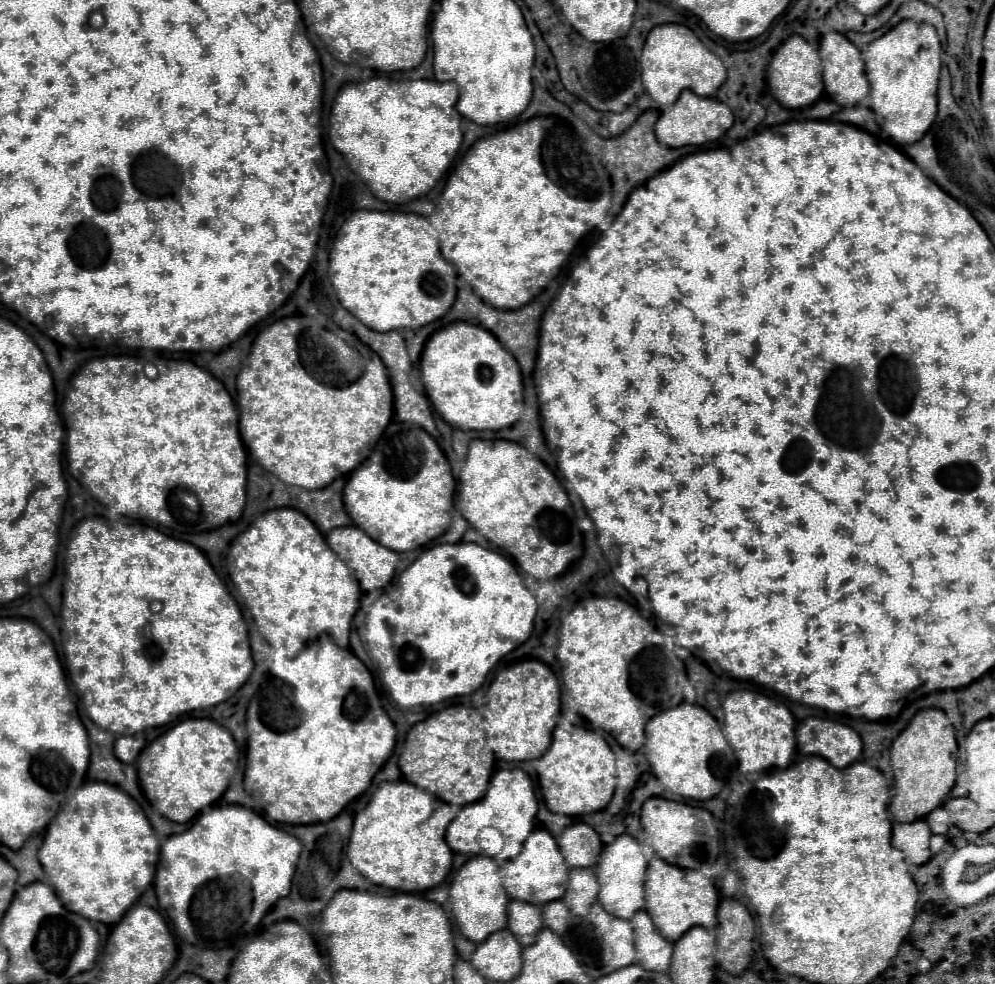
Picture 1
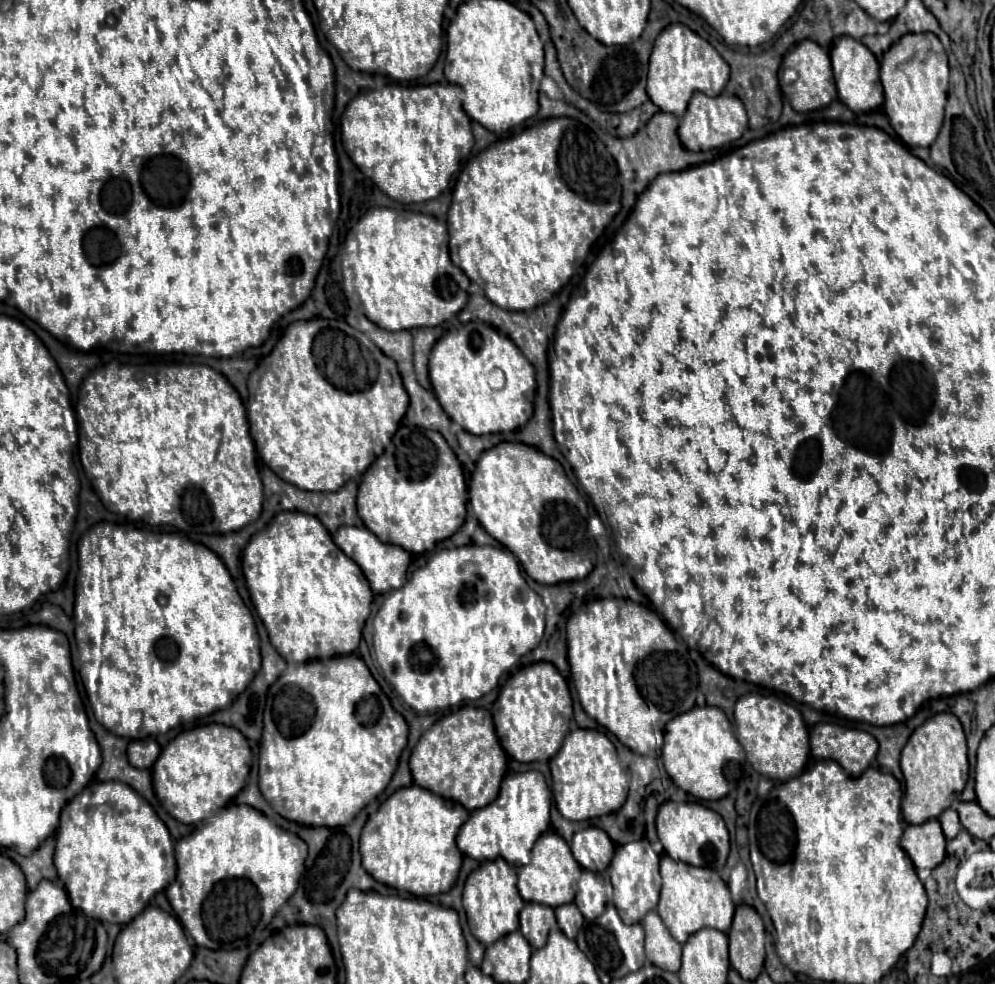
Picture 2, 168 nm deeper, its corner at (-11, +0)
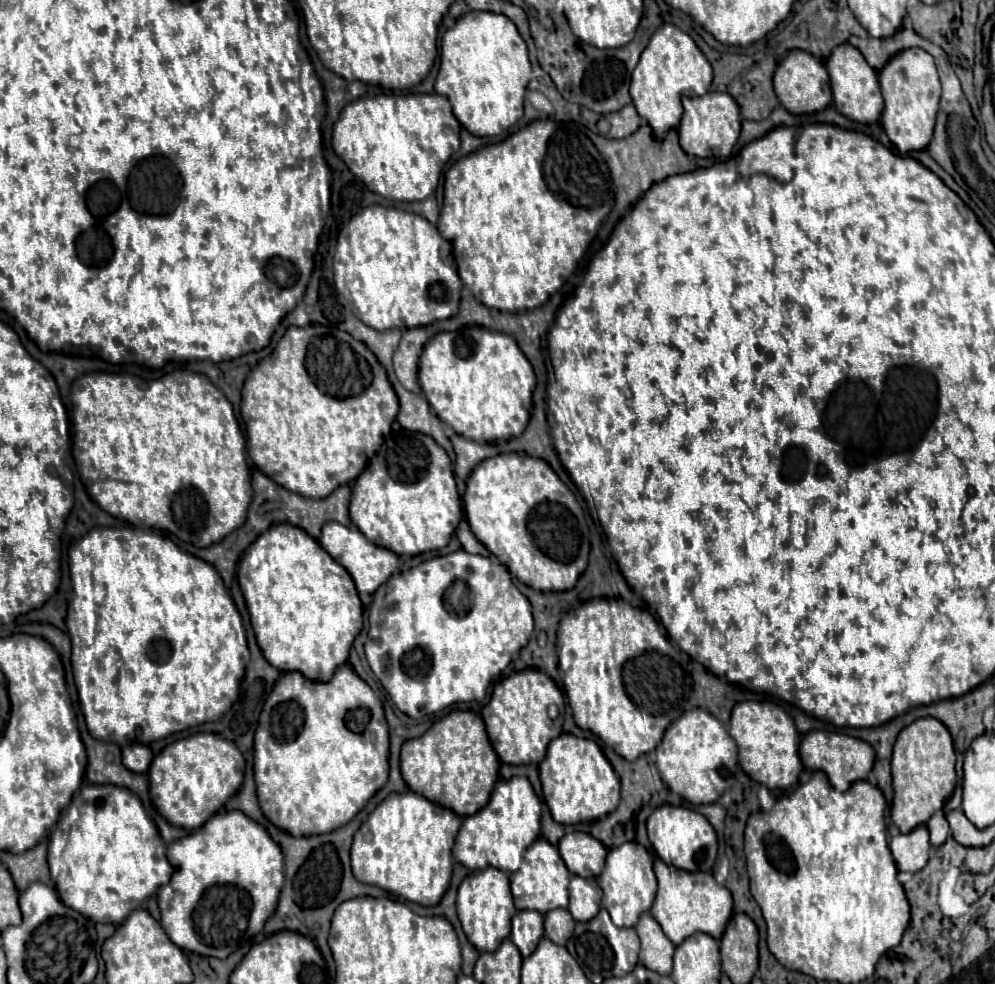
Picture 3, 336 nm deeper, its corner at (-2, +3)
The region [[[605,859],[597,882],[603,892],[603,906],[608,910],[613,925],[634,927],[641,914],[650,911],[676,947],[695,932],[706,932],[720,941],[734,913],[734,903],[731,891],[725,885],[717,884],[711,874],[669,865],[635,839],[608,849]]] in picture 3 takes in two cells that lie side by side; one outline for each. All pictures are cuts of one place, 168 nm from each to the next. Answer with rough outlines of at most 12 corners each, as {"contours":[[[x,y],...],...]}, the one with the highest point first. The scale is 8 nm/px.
{"contours":[[[632,840],[608,849],[597,879],[613,925],[650,911],[655,854]],[[656,856],[650,913],[677,947],[695,932],[720,941],[731,891],[707,872]]]}

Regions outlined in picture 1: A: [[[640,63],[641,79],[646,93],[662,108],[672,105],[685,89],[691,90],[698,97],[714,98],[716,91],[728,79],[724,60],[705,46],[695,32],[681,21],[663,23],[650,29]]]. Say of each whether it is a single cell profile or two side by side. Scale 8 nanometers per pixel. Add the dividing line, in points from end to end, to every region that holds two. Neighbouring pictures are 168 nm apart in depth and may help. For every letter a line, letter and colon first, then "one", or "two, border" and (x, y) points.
A: one

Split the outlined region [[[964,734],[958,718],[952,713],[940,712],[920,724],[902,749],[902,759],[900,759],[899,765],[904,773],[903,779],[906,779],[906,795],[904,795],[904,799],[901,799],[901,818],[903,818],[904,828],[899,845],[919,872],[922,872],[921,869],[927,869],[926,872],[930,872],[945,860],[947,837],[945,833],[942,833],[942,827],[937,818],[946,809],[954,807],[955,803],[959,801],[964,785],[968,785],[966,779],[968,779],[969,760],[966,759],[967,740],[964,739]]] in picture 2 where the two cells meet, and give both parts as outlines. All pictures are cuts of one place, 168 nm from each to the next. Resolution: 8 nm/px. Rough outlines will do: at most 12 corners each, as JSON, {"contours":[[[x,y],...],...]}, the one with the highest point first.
{"contours":[[[940,712],[902,749],[904,825],[953,808],[968,779],[960,720]],[[939,821],[904,825],[899,845],[917,871],[945,860]]]}

